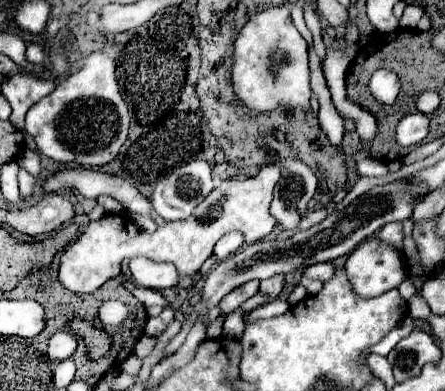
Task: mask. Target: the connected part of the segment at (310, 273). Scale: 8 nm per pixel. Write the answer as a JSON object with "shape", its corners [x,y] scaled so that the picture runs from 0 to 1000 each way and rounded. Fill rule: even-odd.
{"shape":[[[701,675],[697,685],[683,685],[683,701],[692,711],[706,711],[706,716],[719,716],[719,721],[733,721],[751,706],[755,696],[755,680],[751,675]]]}

